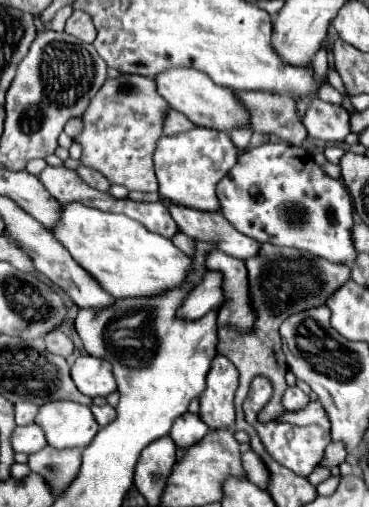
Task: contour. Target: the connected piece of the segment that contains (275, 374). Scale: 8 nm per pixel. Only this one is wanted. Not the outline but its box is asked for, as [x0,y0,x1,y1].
[217,244,351,452]

